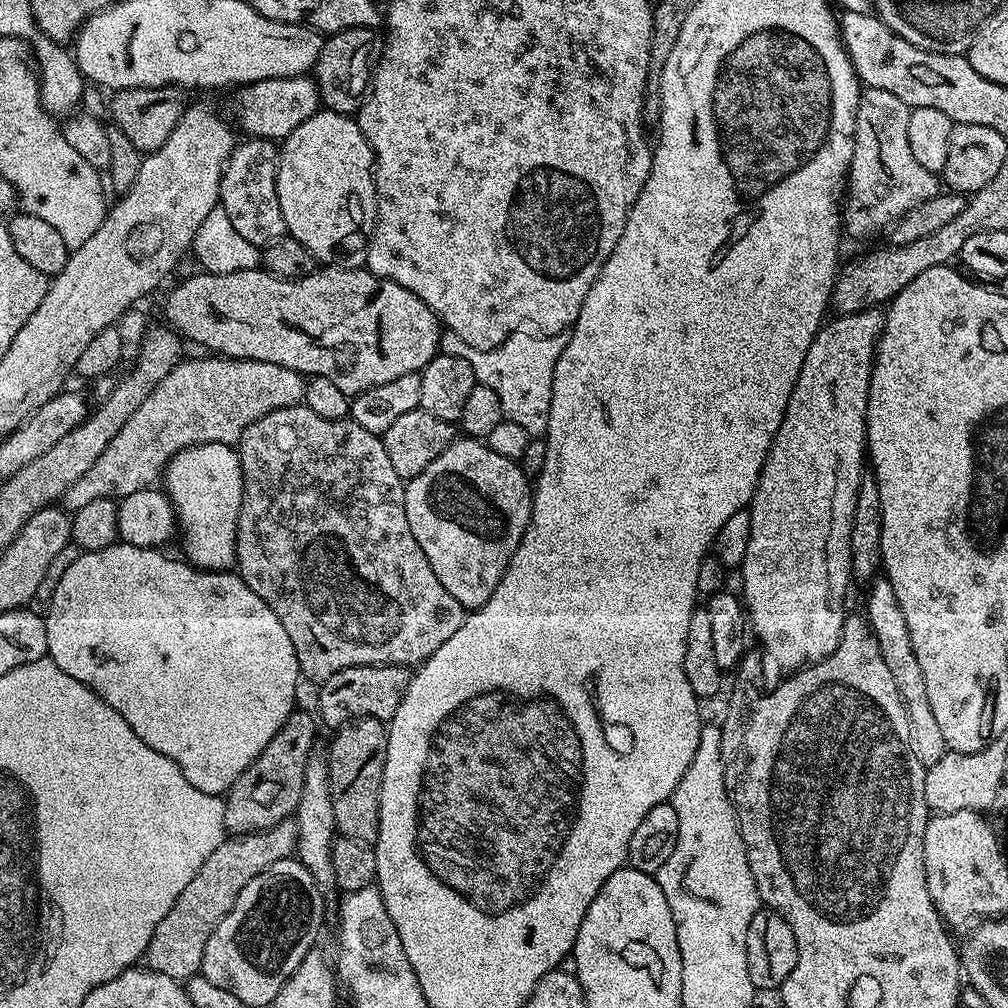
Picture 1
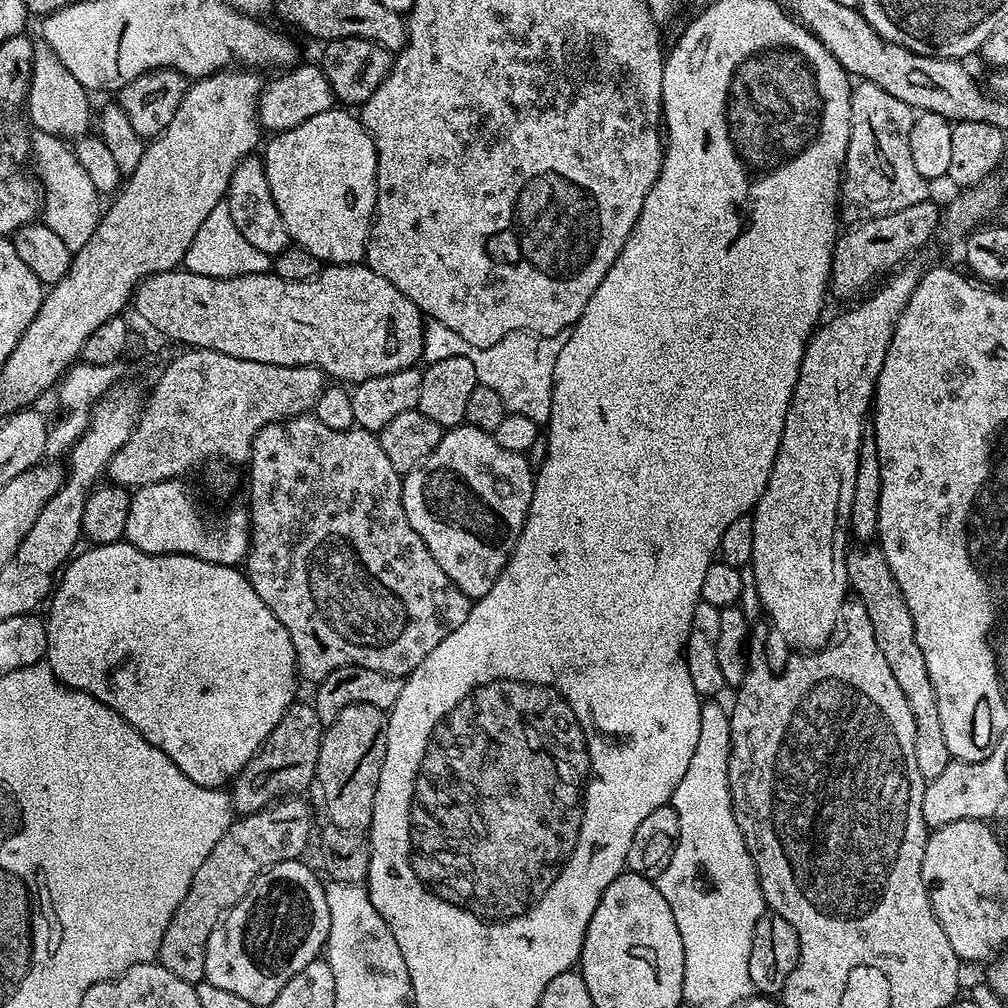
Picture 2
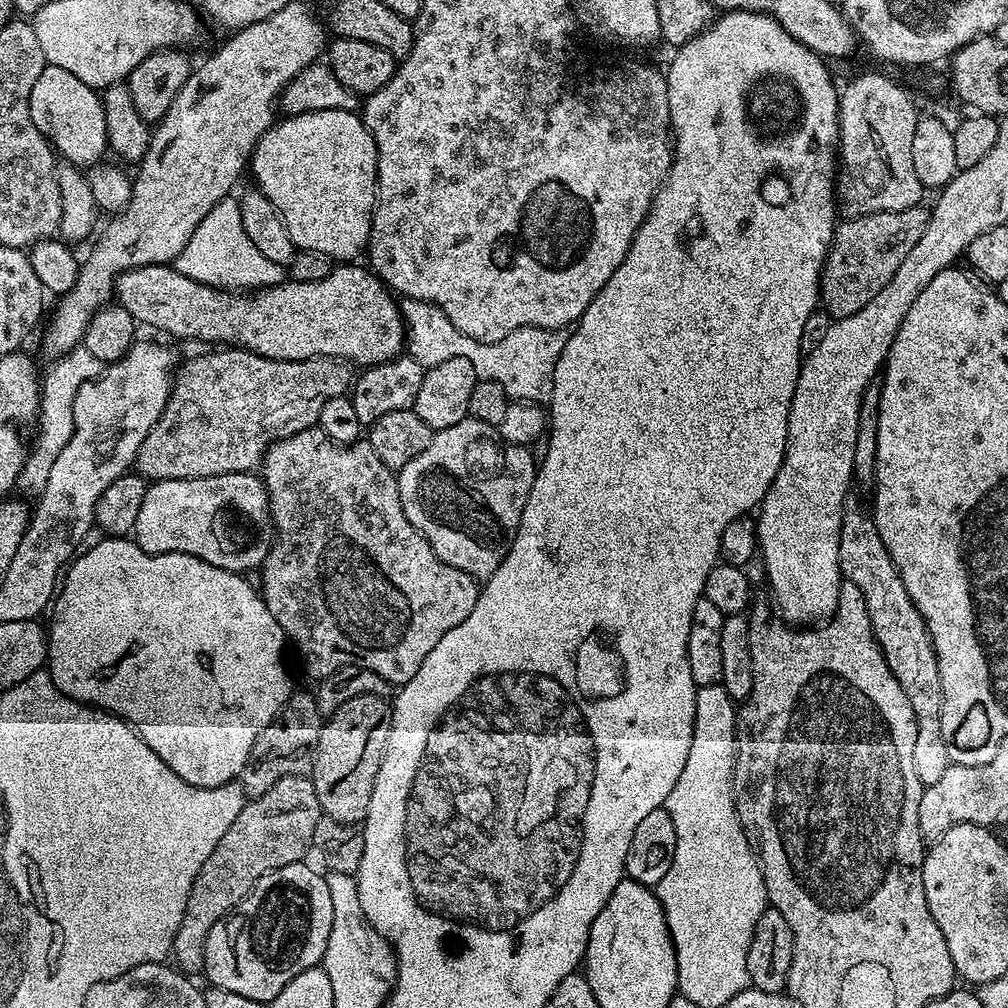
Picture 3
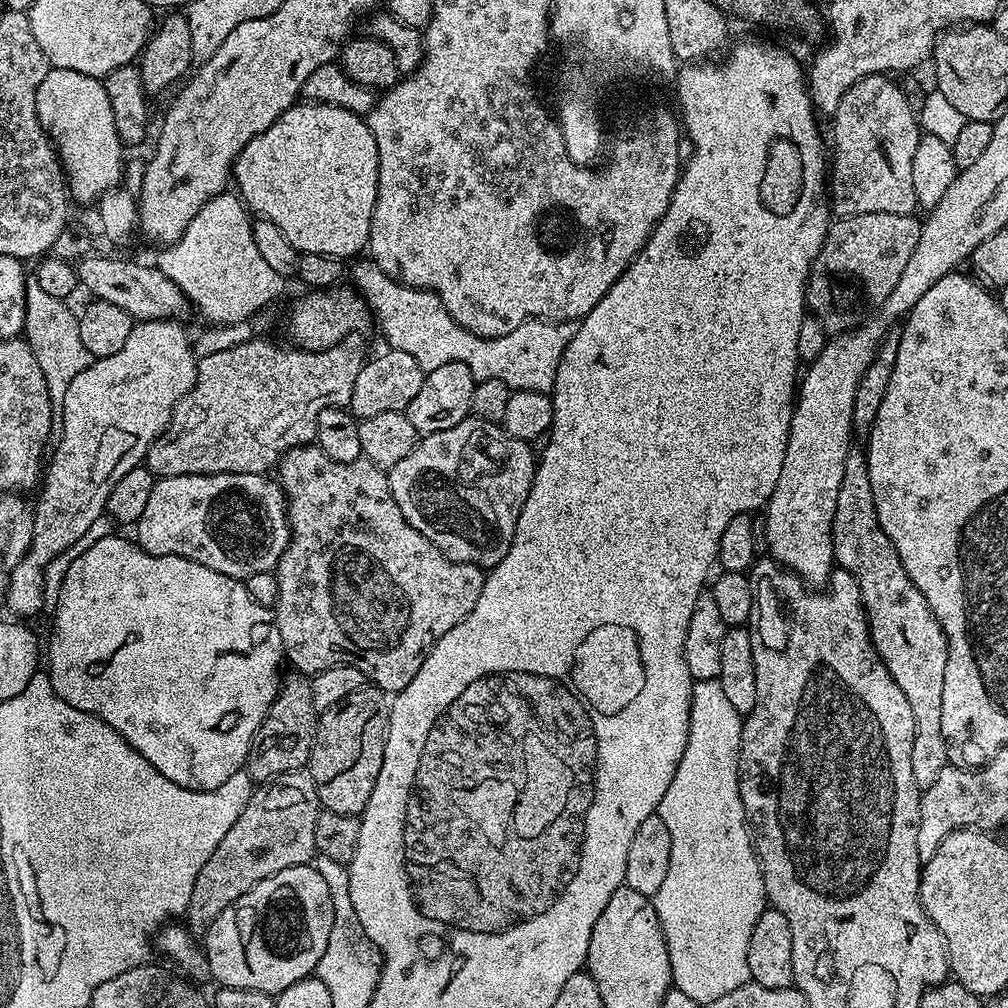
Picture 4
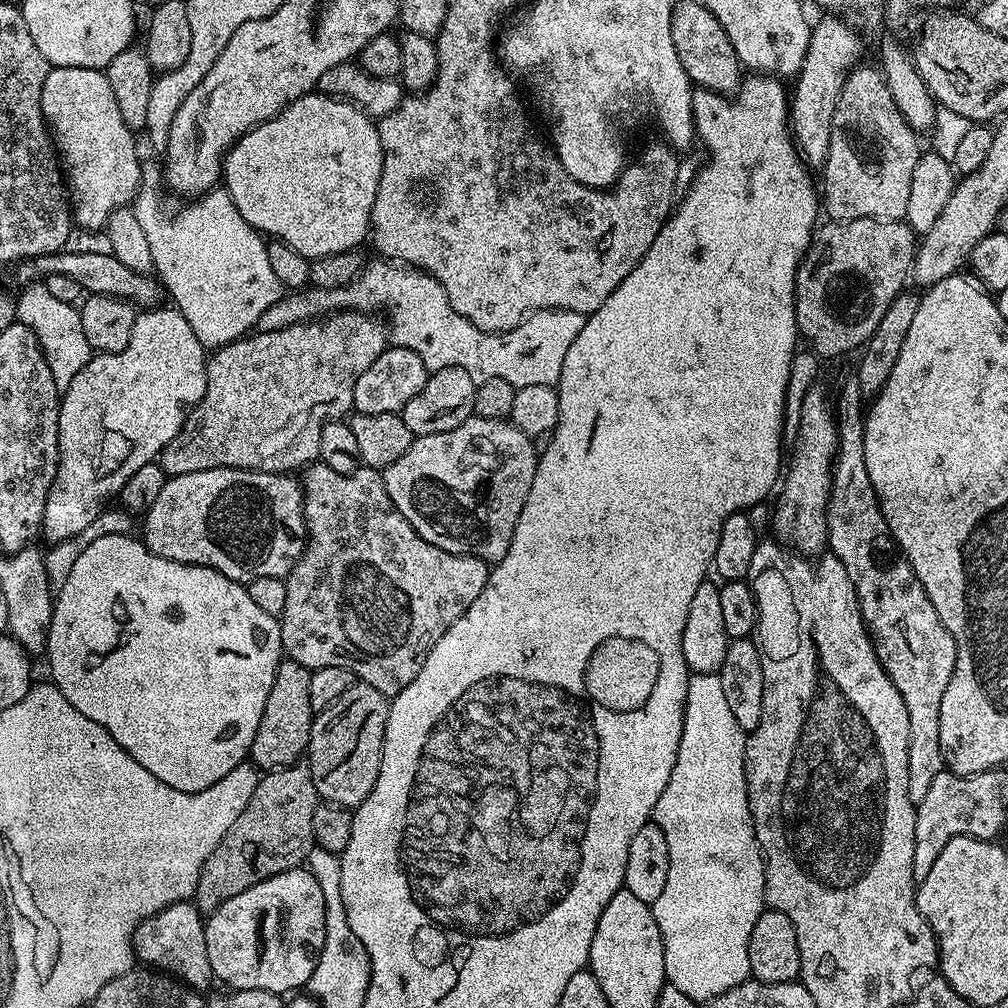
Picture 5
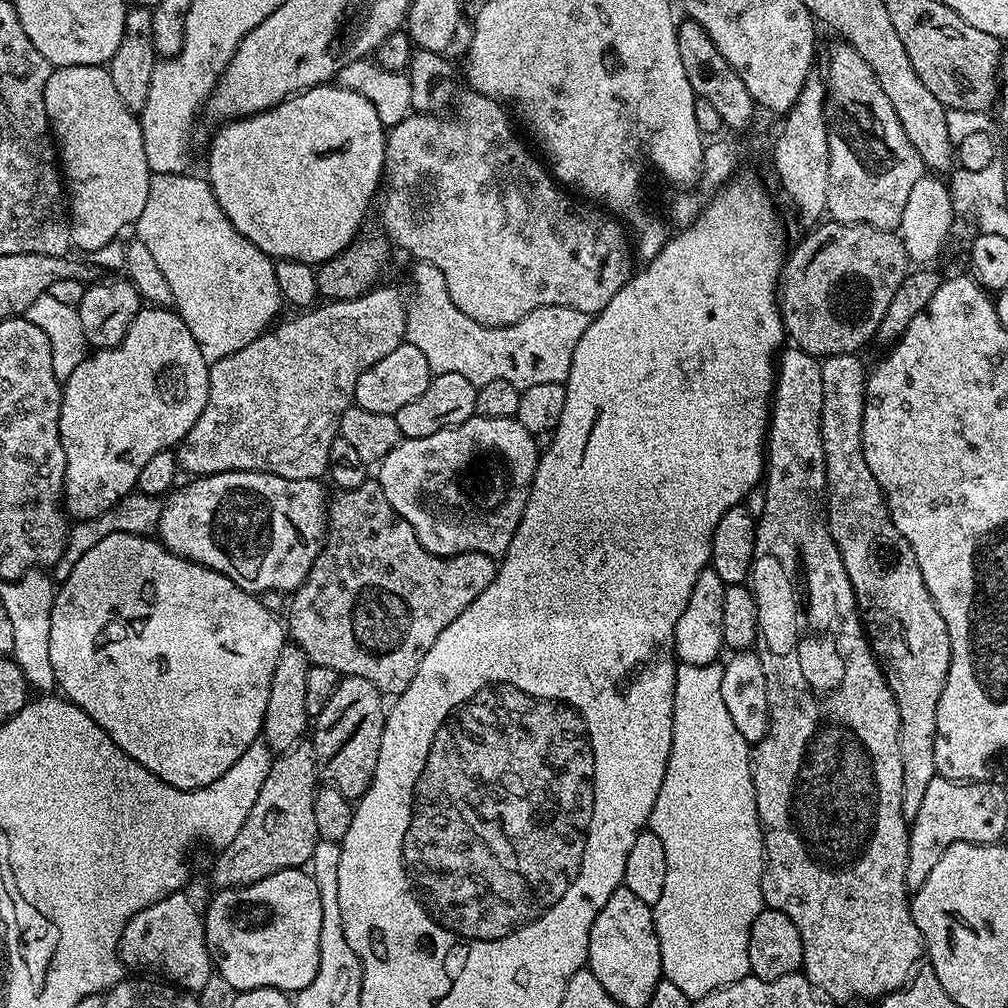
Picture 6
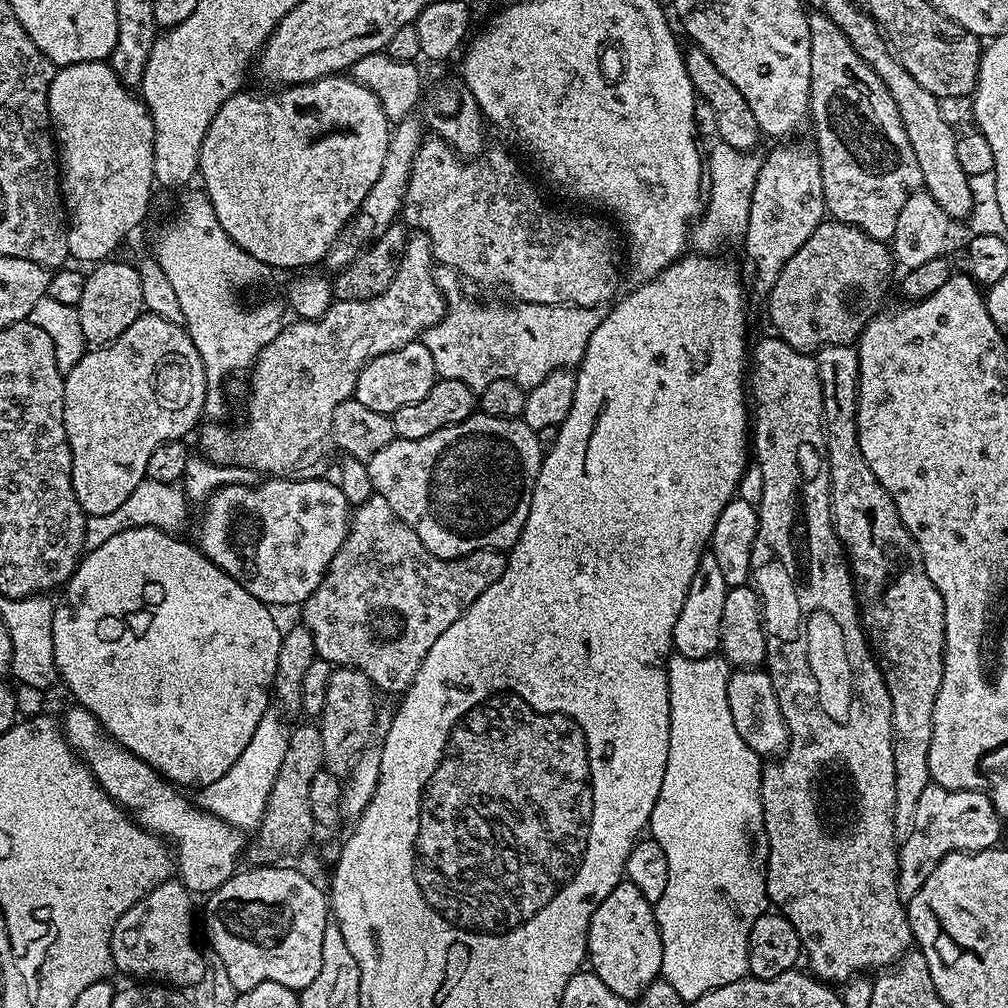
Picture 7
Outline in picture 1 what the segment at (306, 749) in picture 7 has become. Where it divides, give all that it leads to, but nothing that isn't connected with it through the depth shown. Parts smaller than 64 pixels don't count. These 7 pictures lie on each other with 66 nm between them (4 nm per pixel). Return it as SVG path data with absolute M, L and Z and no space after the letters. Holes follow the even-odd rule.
M292 818L261 832L223 840L210 854L210 858L198 866L198 874L194 874L186 890L178 894L178 902L174 902L170 914L158 922L142 957L147 971L166 974L181 982L187 982L190 977L197 975L206 954L206 942L210 942L210 934L214 934L222 918L230 914L238 894L242 894L245 886L262 874L262 870L280 860L289 859L295 851L296 822Z

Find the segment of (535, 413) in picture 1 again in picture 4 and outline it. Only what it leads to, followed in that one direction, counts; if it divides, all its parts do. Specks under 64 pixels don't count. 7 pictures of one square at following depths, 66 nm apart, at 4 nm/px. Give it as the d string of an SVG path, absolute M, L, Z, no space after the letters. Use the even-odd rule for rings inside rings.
M360 258L356 264L350 268L350 276L354 281L354 287L364 298L364 303L370 306L371 315L380 322L380 328L384 331L384 336L388 339L389 349L397 348L406 354L410 354L418 361L418 366L427 374L430 370L438 370L438 366L446 366L448 360L462 360L470 366L472 376L476 380L486 378L498 378L506 382L506 386L515 391L534 390L535 392L551 393L556 387L556 375L562 354L576 333L577 321L562 320L553 322L533 318L525 320L518 326L518 330L510 330L510 334L501 336L479 336L470 330L466 330L442 306L442 302L433 292L428 292L424 288L411 288L408 284L401 284L399 280L388 276L376 265L376 261L371 258Z

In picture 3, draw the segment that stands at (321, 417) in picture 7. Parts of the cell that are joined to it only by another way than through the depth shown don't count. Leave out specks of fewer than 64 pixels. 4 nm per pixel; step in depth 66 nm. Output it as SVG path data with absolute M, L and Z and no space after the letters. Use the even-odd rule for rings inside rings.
M224 346L219 350L208 350L205 356L196 356L189 364L183 364L179 365L178 371L175 373L175 383L172 385L172 392L168 396L168 401L158 418L158 422L146 434L146 438L136 455L135 471L149 482L157 480L189 480L199 476L221 476L231 472L252 472L255 469L255 464L257 467L263 461L264 454L270 445L276 440L293 436L295 432L301 432L313 427L319 421L322 406L326 406L326 402L330 398L345 395L354 383L353 369L345 361L334 360L331 356L315 356L309 360L275 360L274 358L266 358L253 352L247 352L245 348Z

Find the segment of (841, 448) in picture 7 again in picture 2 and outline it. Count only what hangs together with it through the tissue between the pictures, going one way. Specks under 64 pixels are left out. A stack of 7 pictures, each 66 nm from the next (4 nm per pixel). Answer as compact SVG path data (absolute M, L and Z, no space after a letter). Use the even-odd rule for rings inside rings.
M879 546L854 548L846 556L848 582L851 591L866 606L866 614L870 614L870 626L874 626L874 638L878 642L878 650L882 650L882 655L886 657L886 663L890 665L890 670L894 674L894 682L898 682L902 694L906 694L906 702L910 702L910 714L914 714L916 723L914 759L918 762L918 774L922 774L922 778L927 782L938 778L938 774L946 770L950 759L946 750L946 738L942 735L942 722L938 718L938 702L934 698L934 686L930 682L930 674L926 674L926 662L922 658L922 650L918 650L914 622L910 618L906 598L902 598L902 590L898 590L894 574L890 574L890 566L886 562L884 552Z

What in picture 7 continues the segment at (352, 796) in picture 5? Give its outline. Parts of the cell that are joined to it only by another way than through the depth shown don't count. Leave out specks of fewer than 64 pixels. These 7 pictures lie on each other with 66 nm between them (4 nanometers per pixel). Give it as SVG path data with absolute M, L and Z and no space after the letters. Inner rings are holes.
M337 667L333 671L326 690L326 706L318 718L322 734L324 768L335 776L347 777L357 756L373 743L372 727L376 724L377 689L373 688L370 678L357 668Z

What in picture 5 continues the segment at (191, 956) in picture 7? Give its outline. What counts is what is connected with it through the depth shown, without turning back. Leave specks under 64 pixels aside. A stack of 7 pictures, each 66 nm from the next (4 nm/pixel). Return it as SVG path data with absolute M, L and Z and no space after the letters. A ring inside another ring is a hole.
M195 903L171 904L158 914L141 920L132 936L132 950L141 965L159 970L188 985L193 990L205 990L214 984L210 954L206 954L205 917Z

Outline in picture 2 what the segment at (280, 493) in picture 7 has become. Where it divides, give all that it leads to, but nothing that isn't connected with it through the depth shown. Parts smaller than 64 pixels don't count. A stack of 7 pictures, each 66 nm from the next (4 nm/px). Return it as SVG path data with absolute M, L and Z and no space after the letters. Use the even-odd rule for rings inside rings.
M179 479L143 484L132 492L124 540L151 556L183 554L211 564L239 565L250 543L250 513L247 507L232 508L221 516L204 517L200 504Z

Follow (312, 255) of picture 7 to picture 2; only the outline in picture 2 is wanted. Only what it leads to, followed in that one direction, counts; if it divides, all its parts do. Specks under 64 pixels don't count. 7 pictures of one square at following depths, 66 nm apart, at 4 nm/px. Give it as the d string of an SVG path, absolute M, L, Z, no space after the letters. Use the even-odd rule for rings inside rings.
M333 106L322 114L314 114L314 118L306 118L306 122L294 126L294 130L275 133L272 141L263 145L264 152L262 148L270 194L274 194L278 214L282 214L282 222L286 222L289 237L325 265L361 263L376 214L376 147L364 125L348 112L351 111Z

